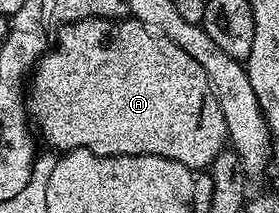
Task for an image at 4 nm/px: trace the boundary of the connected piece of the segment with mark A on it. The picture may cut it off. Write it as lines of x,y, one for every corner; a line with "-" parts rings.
101,17
77,19
75,23
67,23
61,28
61,30
59,30
62,31
59,33
59,35
57,32
56,42
53,44
53,46
51,46
50,50
47,51
46,54
38,60
38,65
34,68
32,72
32,78
28,83
28,115
32,120
33,126
36,128
40,139
40,134
42,134
43,141
46,142
48,146
55,147
55,152
58,153
75,151
76,149
83,147
84,149
88,149
97,155
159,155
160,157
168,157
172,161
180,161
180,165
184,165
185,167
189,167
191,169
199,169
198,167
203,167
203,169
209,168
211,164
213,164
213,161
218,156
218,154
221,153
221,151
223,151
227,146
228,136
226,134
226,122
224,121
224,113
220,113
220,105
217,103
217,101
214,100
213,94
211,94
211,92
208,90
208,84
206,81
206,74
204,73
204,69
200,69
200,65
196,65
196,61
192,61
192,57
188,57
188,53
184,53
184,49
180,49
180,45
172,45
172,41
168,41
159,35
153,35
151,31
146,31
144,29
144,25
140,25
132,18
127,17
121,21
115,22
113,24
114,32
112,32
110,36
102,35
105,33
106,27
108,27
107,20

